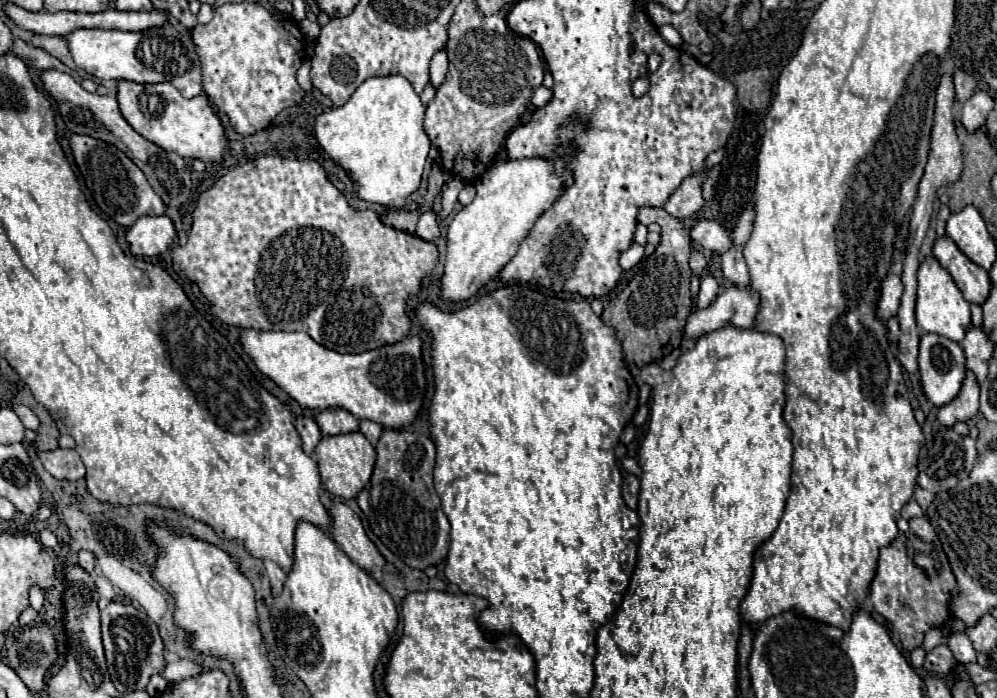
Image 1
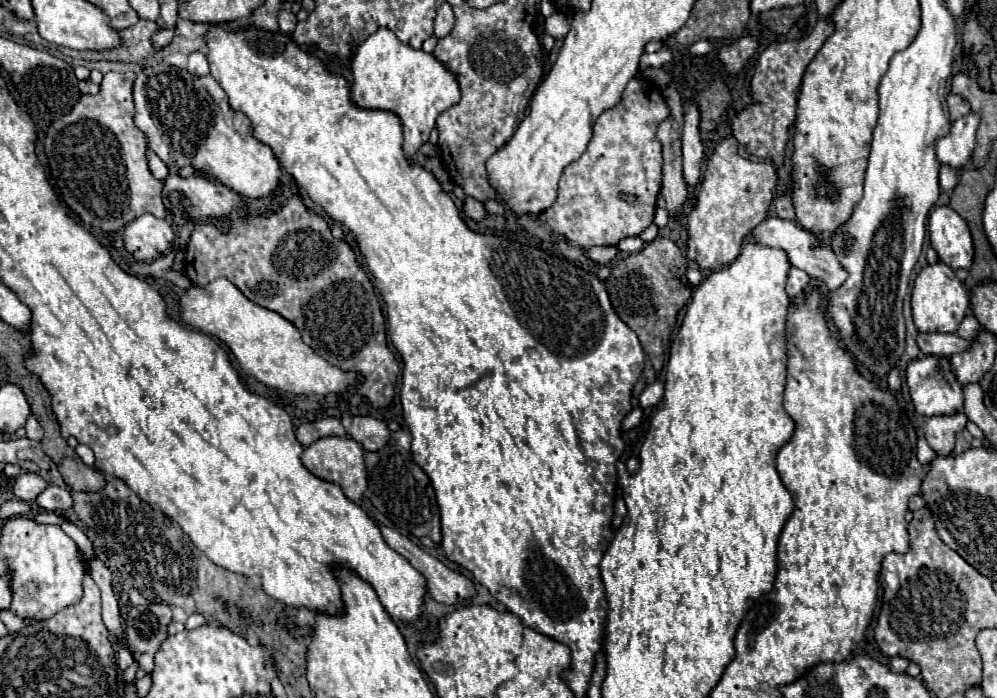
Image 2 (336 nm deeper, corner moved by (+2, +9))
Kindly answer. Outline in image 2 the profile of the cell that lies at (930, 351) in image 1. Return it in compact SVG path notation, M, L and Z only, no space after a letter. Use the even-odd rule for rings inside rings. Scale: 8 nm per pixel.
M919 357L909 363L907 367L907 385L911 393L911 401L915 405L915 411L923 417L935 417L935 415L953 415L963 409L963 389L959 381L953 375L951 363L947 357Z

